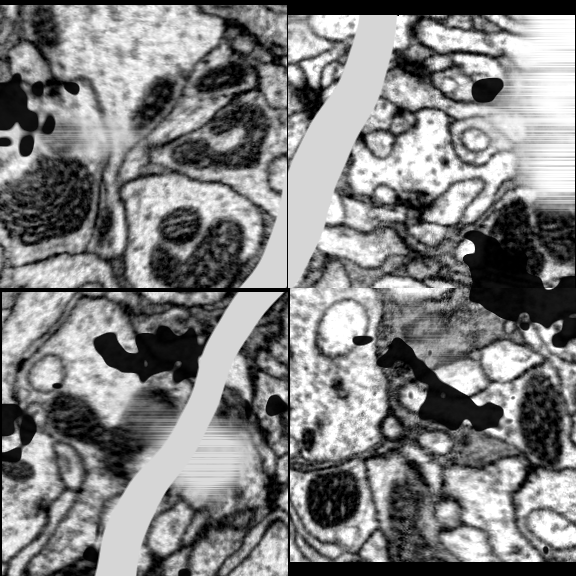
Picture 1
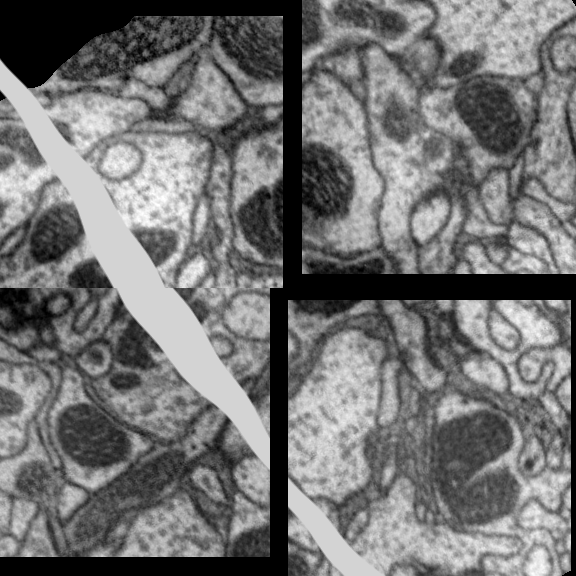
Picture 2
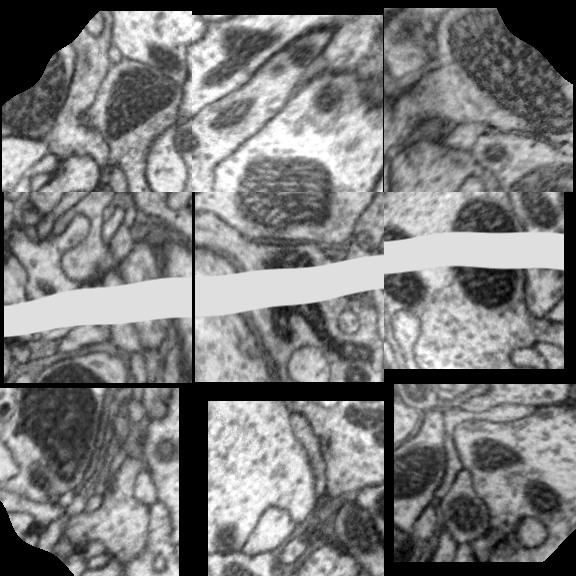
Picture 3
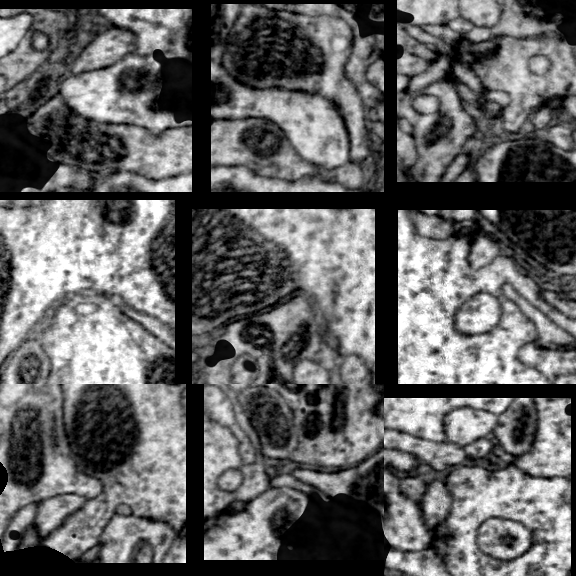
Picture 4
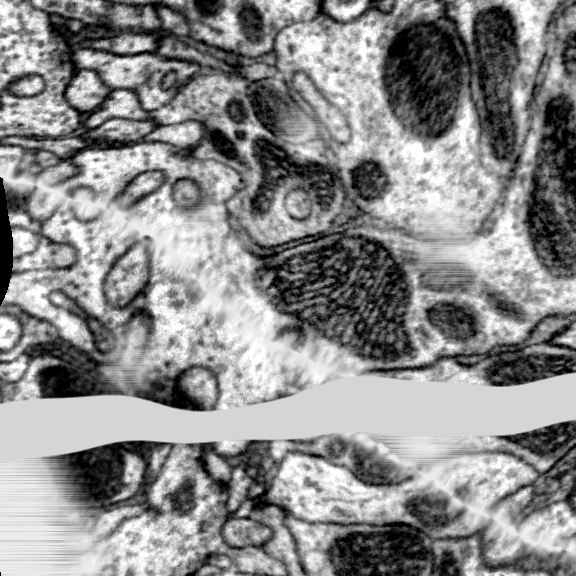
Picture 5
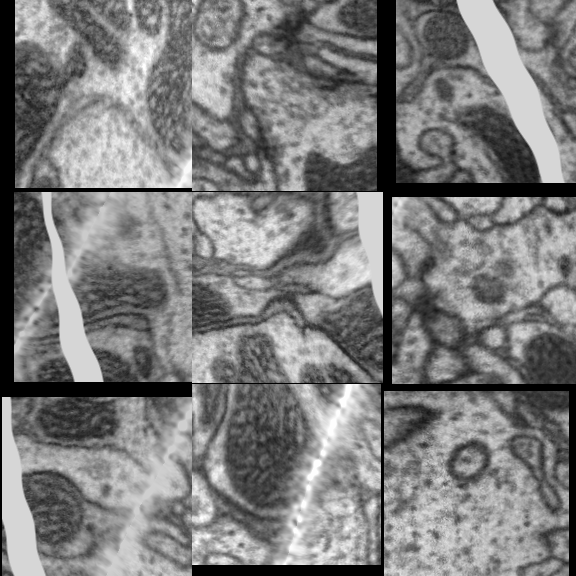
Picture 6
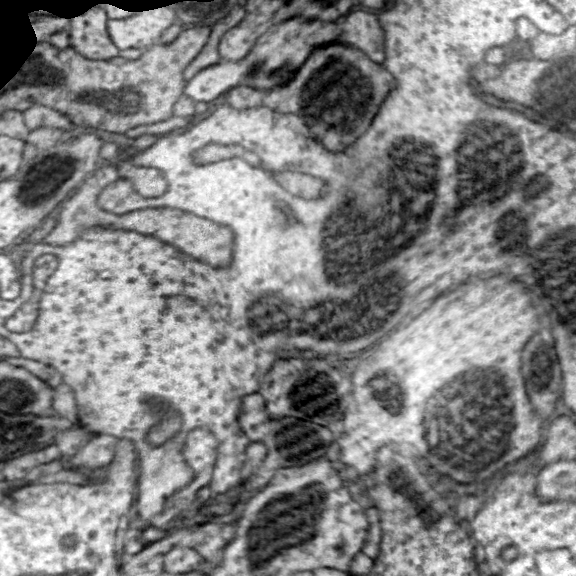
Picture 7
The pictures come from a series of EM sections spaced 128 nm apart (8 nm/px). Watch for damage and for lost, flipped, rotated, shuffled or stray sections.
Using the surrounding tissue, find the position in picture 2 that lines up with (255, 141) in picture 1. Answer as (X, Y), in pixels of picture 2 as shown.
(434, 190)

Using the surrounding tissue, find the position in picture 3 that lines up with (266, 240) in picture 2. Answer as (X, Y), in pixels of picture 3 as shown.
(315, 221)

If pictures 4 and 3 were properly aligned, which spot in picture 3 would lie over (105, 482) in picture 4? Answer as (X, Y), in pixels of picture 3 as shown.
(526, 316)

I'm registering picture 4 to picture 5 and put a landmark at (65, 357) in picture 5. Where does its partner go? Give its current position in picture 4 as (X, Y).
(547, 265)

